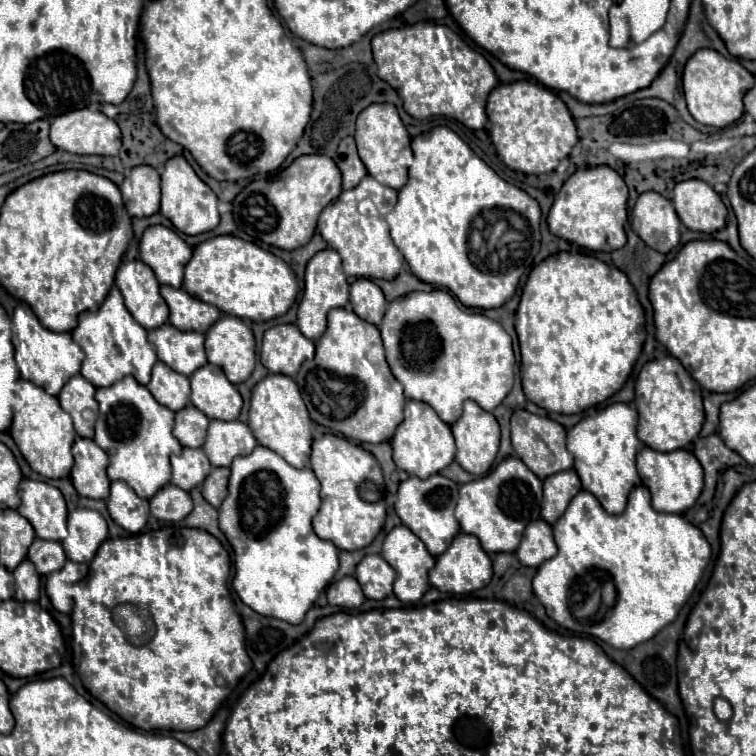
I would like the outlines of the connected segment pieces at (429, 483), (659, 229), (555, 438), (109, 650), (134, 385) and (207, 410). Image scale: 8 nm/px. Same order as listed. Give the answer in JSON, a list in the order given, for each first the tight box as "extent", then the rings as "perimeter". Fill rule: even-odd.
[{"extent":[394,474,460,556],"perimeter":[[[434,474],[426,480],[420,480],[416,476],[410,476],[408,480],[404,480],[398,488],[398,500],[394,504],[398,518],[402,520],[404,526],[408,526],[424,544],[426,550],[432,556],[440,556],[448,546],[450,540],[454,540],[454,536],[460,532],[460,524],[454,518],[454,508],[458,502],[458,484]]]},{"extent":[632,192,680,254],"perimeter":[[[644,192],[632,208],[632,230],[654,250],[668,254],[680,242],[680,220],[672,202],[656,192]]]},{"extent":[510,410,574,480],"perimeter":[[[516,410],[510,420],[510,434],[514,452],[540,480],[552,476],[554,472],[564,472],[566,468],[572,468],[574,456],[566,450],[566,430],[558,422],[530,414],[528,410]]]},{"extent":[46,526,252,732],"perimeter":[[[174,526],[118,540],[110,538],[90,562],[88,576],[78,582],[74,590],[74,608],[70,606],[68,612],[72,582],[78,576],[76,564],[79,563],[65,564],[61,570],[50,574],[46,580],[46,594],[56,610],[71,617],[72,663],[88,692],[142,730],[192,732],[204,728],[240,678],[252,670],[252,660],[244,648],[242,620],[238,612],[234,616],[234,602],[226,584],[230,556],[224,546],[208,532]],[[124,602],[142,606],[154,616],[156,634],[140,648],[130,644],[124,632],[112,622],[112,608]]]},{"extent":[96,376,182,498],"perimeter":[[[132,376],[100,388],[96,392],[98,420],[96,420],[96,444],[110,454],[108,476],[110,480],[128,482],[138,496],[152,498],[160,488],[170,482],[170,456],[182,452],[180,442],[172,434],[174,412],[158,404],[146,386],[140,386]]]},{"extent":[190,364,242,422],"perimeter":[[[206,364],[198,368],[198,372],[190,376],[190,384],[190,402],[210,420],[230,422],[240,416],[242,396],[218,366]]]}]

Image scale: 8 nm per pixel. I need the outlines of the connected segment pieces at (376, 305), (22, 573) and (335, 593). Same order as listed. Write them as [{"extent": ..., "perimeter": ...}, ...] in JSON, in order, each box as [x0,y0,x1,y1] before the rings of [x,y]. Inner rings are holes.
[{"extent":[350,278,386,326],"perimeter":[[[358,278],[350,286],[350,304],[352,310],[366,322],[378,326],[384,312],[386,312],[386,300],[382,290],[368,278]]]},{"extent":[14,560,40,602],"perimeter":[[[24,560],[14,572],[16,578],[16,600],[22,602],[36,602],[40,594],[40,574],[36,572],[34,564],[30,560]]]},{"extent":[326,576,366,610],"perimeter":[[[344,576],[342,580],[334,582],[328,588],[326,596],[328,596],[328,602],[332,606],[340,606],[340,608],[346,608],[346,610],[356,610],[366,600],[364,594],[362,594],[362,588],[360,588],[360,584],[354,576]]]}]

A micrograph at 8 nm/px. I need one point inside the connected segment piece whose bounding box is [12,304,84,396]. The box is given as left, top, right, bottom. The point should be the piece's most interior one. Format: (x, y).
(48, 359)

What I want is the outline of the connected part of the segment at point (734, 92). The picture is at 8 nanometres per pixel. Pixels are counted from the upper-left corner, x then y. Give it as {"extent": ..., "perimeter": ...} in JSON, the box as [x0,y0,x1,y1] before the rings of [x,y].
{"extent":[682,48,754,128],"perimeter":[[[710,48],[698,50],[688,60],[682,74],[682,88],[690,114],[694,116],[694,120],[714,128],[726,128],[744,114],[742,96],[752,86],[754,86],[754,76],[738,60],[728,60]]]}

